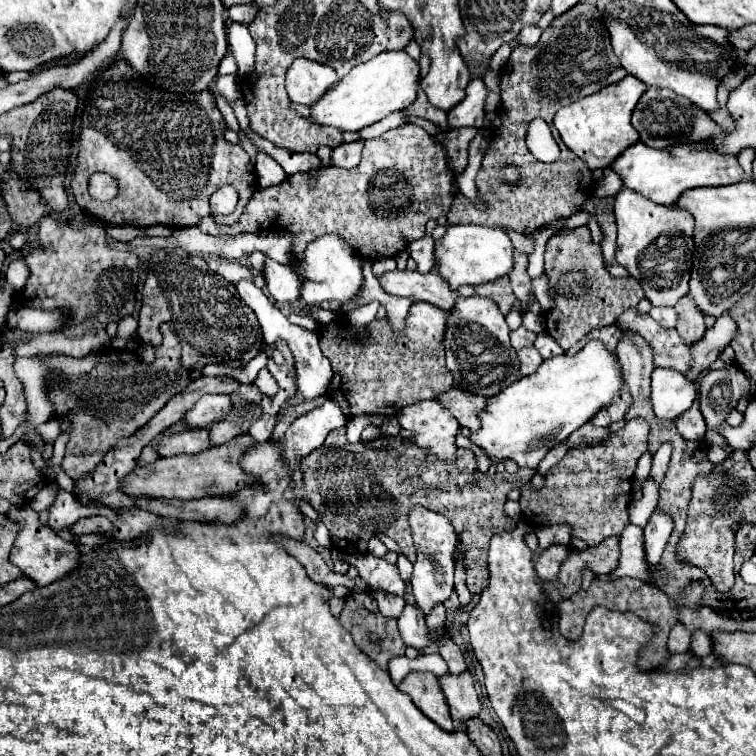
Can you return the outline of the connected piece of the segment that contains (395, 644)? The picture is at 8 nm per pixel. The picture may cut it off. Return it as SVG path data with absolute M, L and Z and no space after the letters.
M352 592L346 600L346 606L340 614L340 622L342 626L352 634L356 646L368 654L382 670L388 668L388 662L390 658L394 656L402 656L404 650L406 650L406 644L404 640L400 638L398 634L398 626L396 626L396 620L392 618L384 618L378 608L376 608L376 602L374 602L374 596L370 592Z

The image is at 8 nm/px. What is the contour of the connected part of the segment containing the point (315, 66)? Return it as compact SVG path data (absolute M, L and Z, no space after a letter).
M298 58L286 72L286 92L296 104L318 102L332 86L340 82L338 74L324 64Z

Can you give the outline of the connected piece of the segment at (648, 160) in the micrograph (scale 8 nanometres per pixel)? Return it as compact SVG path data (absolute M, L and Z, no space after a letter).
M638 142L636 146L624 150L624 154L620 154L610 164L610 168L622 178L626 188L640 192L644 198L662 206L672 206L684 190L698 188L698 186L728 186L728 184L742 182L746 178L738 160L732 156L716 154L710 142L682 144L666 150L648 148L646 144Z

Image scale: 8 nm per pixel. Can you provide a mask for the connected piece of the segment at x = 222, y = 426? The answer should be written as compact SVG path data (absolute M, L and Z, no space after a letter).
M222 420L218 424L214 424L210 428L210 438L212 438L212 444L226 444L228 440L236 438L240 434L240 426L234 424L234 422L228 422L228 420Z

